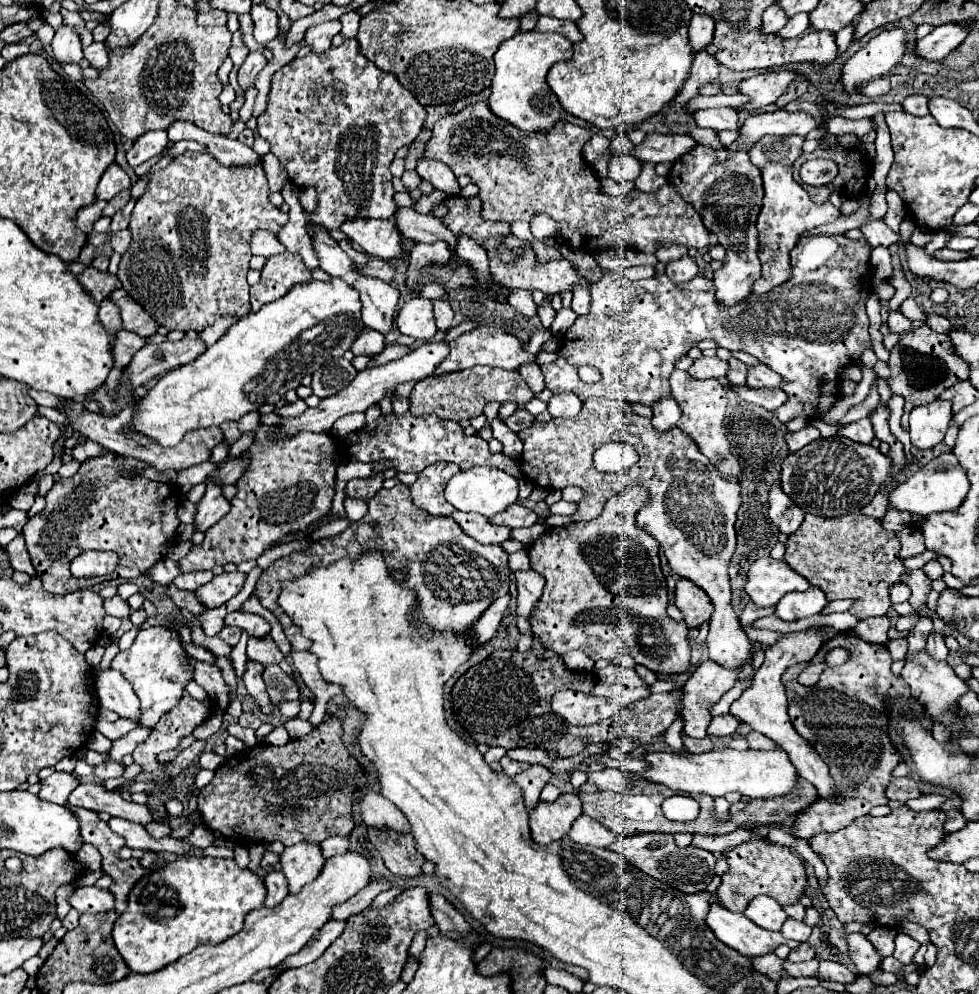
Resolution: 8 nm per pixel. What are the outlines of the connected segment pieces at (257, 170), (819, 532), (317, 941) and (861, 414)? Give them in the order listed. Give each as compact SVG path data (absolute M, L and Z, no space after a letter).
M186 151L166 167L156 171L144 195L136 201L130 219L132 241L122 255L118 279L128 295L140 303L162 327L180 331L202 331L222 315L244 317L250 313L248 303L248 263L250 235L256 229L280 231L288 223L288 213L282 213L268 199L268 181L262 165L222 167L210 153Z
M848 513L842 517L818 517L818 515L806 515L798 531L794 531L786 541L786 557L784 561L802 577L806 577L814 587L822 589L828 601L834 599L852 599L852 601L864 601L864 609L872 605L882 603L884 613L890 609L890 587L896 583L902 583L900 575L904 575L908 569L902 565L900 557L900 541L896 539L894 531L886 531L878 519L870 519L864 515Z
M328 921L316 935L312 935L312 939L296 955L286 957L280 965L274 967L274 971L280 973L280 971L286 971L288 967L300 967L316 961L326 951L326 947L342 933L342 923L344 921Z
M872 385L872 389L870 389L870 395L866 397L866 401L853 406L847 412L847 414L840 419L837 425L848 425L848 423L852 423L852 421L858 421L858 419L868 417L868 415L872 413L872 409L876 407L876 403L878 403L878 401L880 401L880 395L878 395L878 391L876 391L876 385Z

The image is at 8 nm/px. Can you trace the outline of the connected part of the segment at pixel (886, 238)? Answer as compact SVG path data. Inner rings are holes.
M878 219L878 221L872 221L872 223L866 223L862 227L862 233L864 233L864 239L868 241L868 245L874 249L878 245L892 245L892 243L898 243L898 235L894 231L890 231L884 223L884 219Z

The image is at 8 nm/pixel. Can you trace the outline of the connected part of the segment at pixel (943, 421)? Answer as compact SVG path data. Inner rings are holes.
M936 399L932 403L920 405L910 413L910 439L918 449L932 449L942 443L948 423L952 419L950 403Z

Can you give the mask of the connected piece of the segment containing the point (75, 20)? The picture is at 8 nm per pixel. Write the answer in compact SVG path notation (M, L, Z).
M62 7L60 13L62 13L62 17L64 17L64 23L70 25L70 27L80 35L82 43L84 43L84 45L90 45L90 43L92 43L92 35L90 35L90 31L84 27L84 19L80 17L80 13L72 13L72 11L64 9L64 7Z

